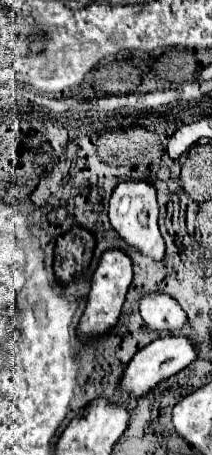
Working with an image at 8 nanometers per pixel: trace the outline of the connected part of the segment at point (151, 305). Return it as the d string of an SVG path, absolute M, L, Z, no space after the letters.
M152 293L142 297L140 315L144 323L158 333L178 333L178 327L188 325L188 317L182 311L182 307L176 303L176 299L172 299L166 293Z

